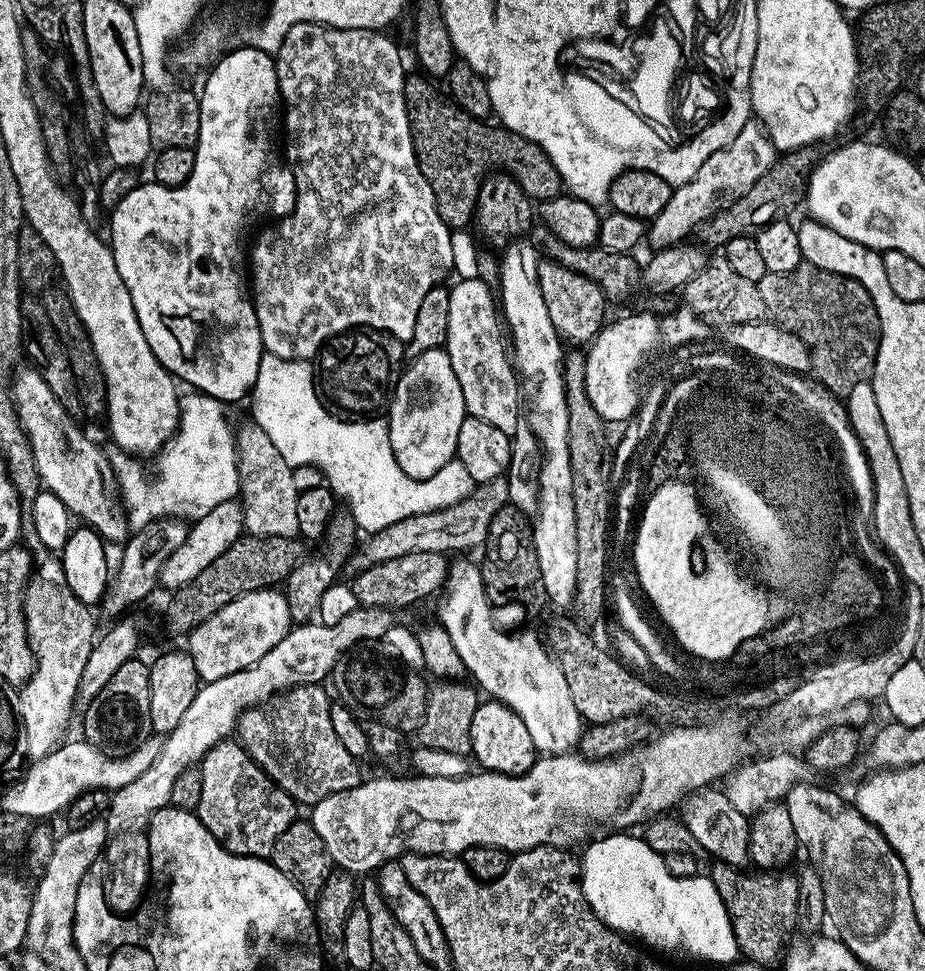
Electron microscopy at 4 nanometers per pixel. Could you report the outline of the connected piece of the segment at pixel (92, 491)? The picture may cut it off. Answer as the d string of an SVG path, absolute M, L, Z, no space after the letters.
M31 366L24 367L12 377L12 401L22 430L30 442L41 485L47 491L58 494L73 517L80 519L81 516L84 519L81 521L103 541L127 541L130 535L128 514L120 499L120 486L116 483L108 452L100 449L76 425L79 423L64 409L62 402L58 402L54 390L46 386L43 375Z

